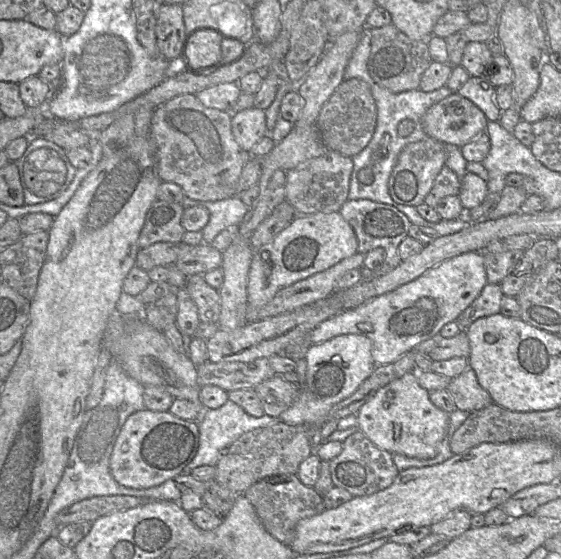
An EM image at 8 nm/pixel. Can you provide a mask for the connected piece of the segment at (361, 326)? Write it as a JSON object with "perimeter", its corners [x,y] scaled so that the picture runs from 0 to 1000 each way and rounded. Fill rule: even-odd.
{"perimeter":[[[861,453],[824,454],[790,467],[740,501],[693,524],[668,531],[631,553],[613,555],[576,574],[554,592],[554,610],[558,615],[569,615],[606,599],[649,599],[663,612],[663,640],[668,655],[695,651],[740,624],[750,612],[783,605],[784,590],[795,580],[811,576],[818,564],[856,528],[868,506]]]}

